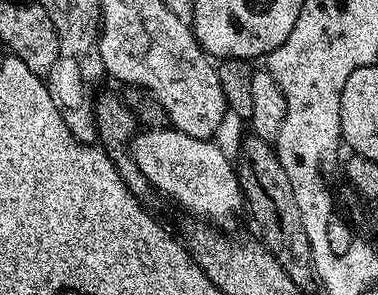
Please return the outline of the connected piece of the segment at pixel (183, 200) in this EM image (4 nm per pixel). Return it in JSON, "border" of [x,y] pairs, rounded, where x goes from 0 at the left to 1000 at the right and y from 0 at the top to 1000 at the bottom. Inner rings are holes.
{"border":[[[437,427],[370,441],[341,488],[341,522],[407,644],[434,647],[458,685],[529,729],[529,746],[582,763],[606,753],[632,712],[640,719],[648,692],[624,569],[574,488]]]}

